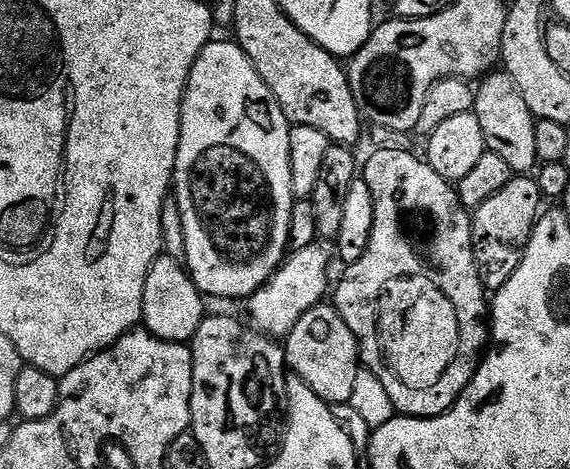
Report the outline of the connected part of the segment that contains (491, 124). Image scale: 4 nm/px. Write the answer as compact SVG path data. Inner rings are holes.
M492 72L478 83L475 91L475 109L473 111L481 124L488 150L503 157L512 175L527 176L536 169L539 157L535 141L535 123L537 119L529 112L529 104L521 97L517 84L505 72Z

